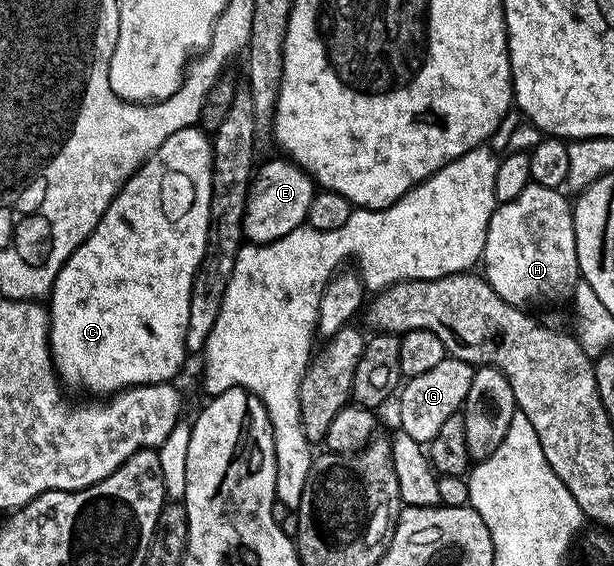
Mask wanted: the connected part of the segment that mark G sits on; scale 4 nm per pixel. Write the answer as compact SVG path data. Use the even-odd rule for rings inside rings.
M447 357L433 366L428 373L419 373L419 377L408 380L400 388L401 395L401 424L400 430L407 433L407 437L415 437L423 445L429 444L439 433L443 421L447 417L458 414L464 408L467 389L471 389L471 377L474 364L464 363L458 359Z

